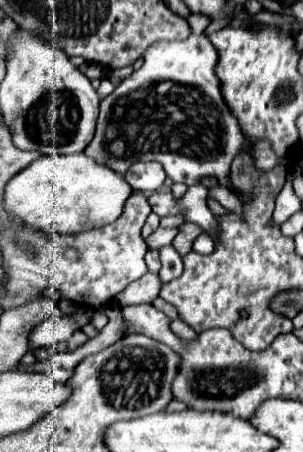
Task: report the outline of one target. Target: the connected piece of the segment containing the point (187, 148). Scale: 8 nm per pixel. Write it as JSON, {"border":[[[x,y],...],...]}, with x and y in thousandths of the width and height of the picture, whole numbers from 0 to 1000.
{"border":[[[624,80],[591,93],[531,88],[498,97],[472,128],[472,146],[333,221],[320,288],[281,341],[399,389],[413,389],[426,367],[459,354],[512,354],[538,363],[571,403],[637,412],[657,407],[663,389],[703,385],[723,407],[756,412],[756,367],[769,345],[809,319],[809,305],[723,204],[723,177],[703,155],[716,142],[716,111],[703,97],[677,80]]]}

